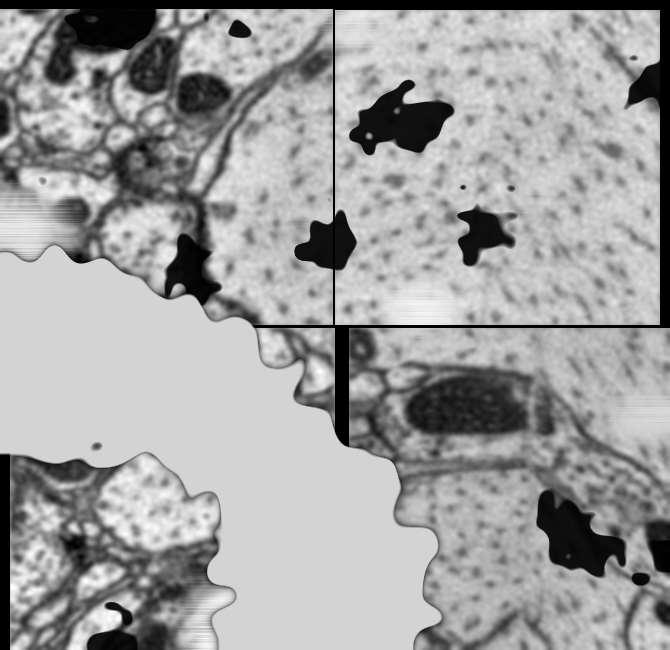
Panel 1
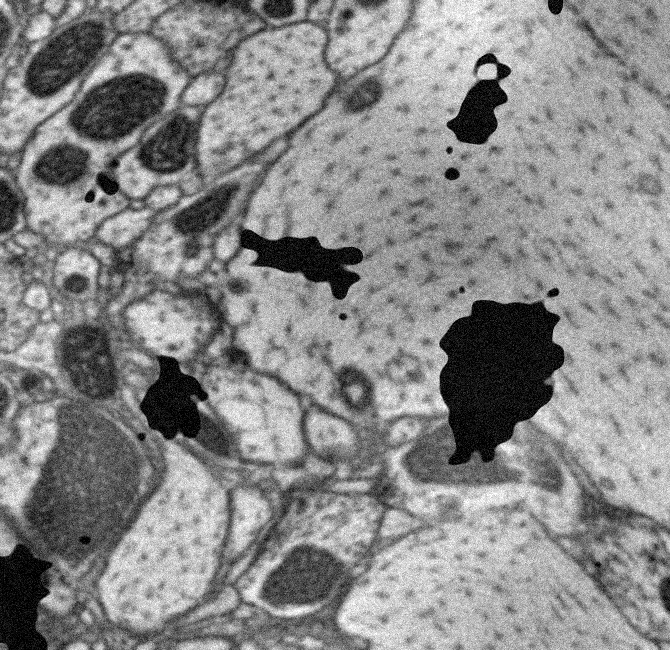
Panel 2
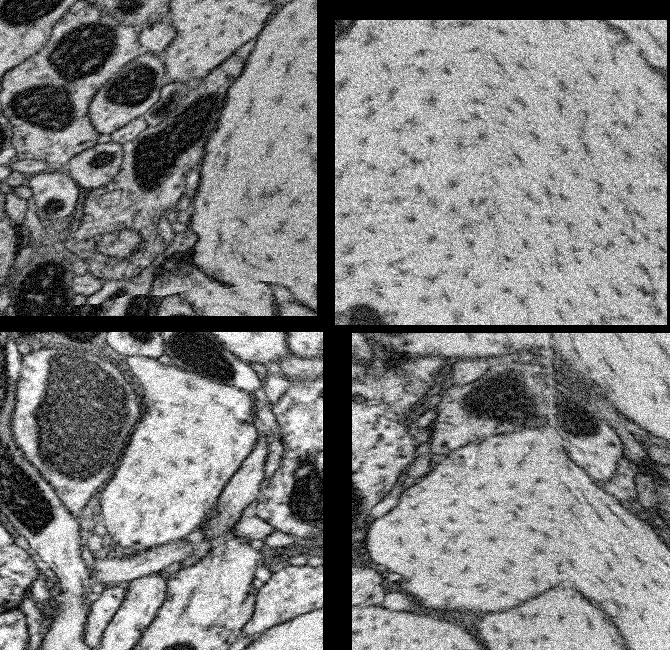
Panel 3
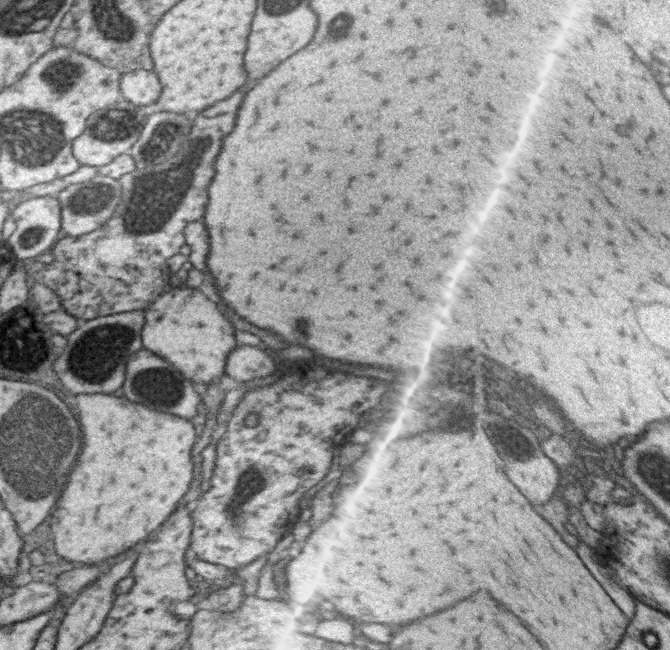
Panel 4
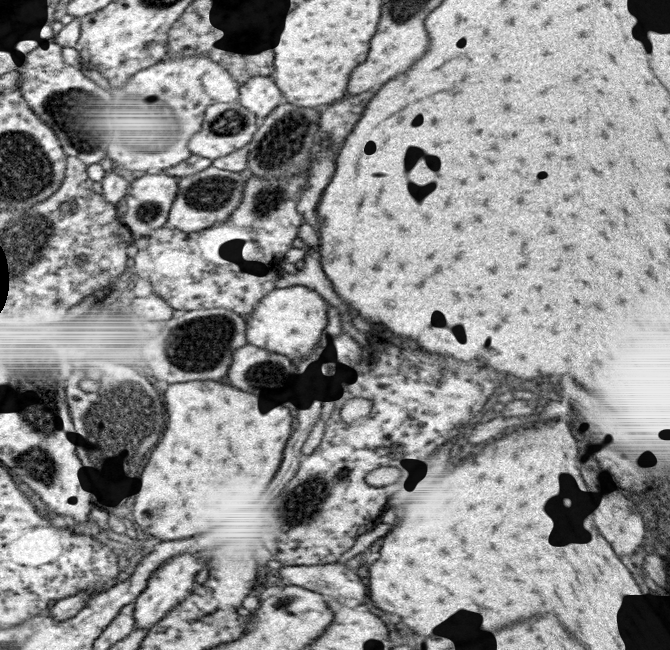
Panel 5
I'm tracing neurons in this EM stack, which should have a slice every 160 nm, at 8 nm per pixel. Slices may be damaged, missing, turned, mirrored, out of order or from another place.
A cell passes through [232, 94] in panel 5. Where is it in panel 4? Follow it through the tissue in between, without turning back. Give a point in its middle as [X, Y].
[33, 123]

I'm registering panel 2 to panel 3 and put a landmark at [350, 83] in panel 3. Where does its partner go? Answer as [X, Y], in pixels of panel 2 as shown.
[386, 134]

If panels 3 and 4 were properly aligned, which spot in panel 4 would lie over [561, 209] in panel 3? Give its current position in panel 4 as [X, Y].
[545, 213]

